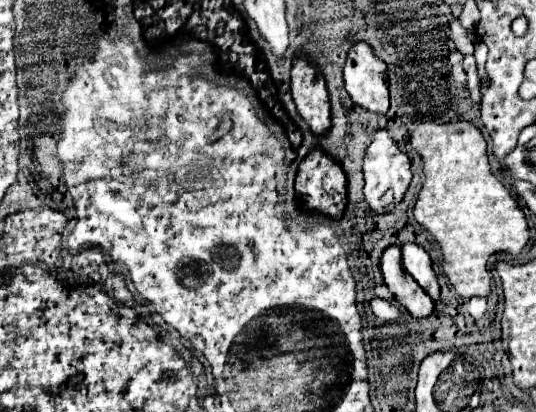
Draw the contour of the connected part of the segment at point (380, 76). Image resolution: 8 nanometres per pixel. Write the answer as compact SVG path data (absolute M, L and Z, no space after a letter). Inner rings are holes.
M356 42L348 50L344 64L346 90L354 104L384 114L388 112L388 74L386 62L372 54L372 48L366 42Z

